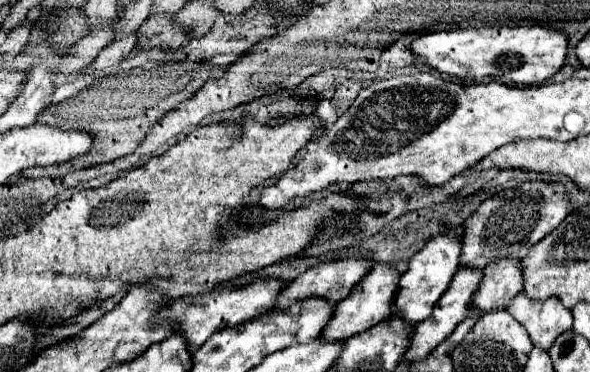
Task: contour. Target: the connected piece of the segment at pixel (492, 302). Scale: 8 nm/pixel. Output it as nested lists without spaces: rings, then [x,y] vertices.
[[[497,259],[483,269],[483,279],[471,299],[467,317],[483,315],[495,309],[507,309],[511,299],[523,289],[521,261]]]

